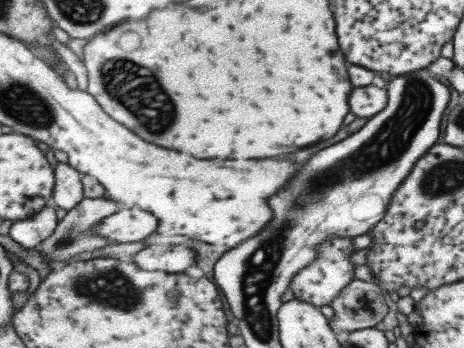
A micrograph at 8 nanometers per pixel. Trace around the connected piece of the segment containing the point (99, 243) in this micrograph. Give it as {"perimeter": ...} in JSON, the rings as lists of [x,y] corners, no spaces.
{"perimeter":[[[84,197],[59,221],[53,234],[39,243],[36,249],[45,253],[43,257],[46,260],[49,259],[61,263],[65,261],[76,261],[75,257],[79,257],[81,253],[89,253],[89,251],[95,251],[95,249],[103,249],[103,247],[107,247],[111,241],[109,241],[109,238],[95,234],[91,229],[93,229],[97,223],[100,224],[105,217],[113,215],[113,213],[117,213],[117,205],[113,201],[105,198],[91,199]]]}

